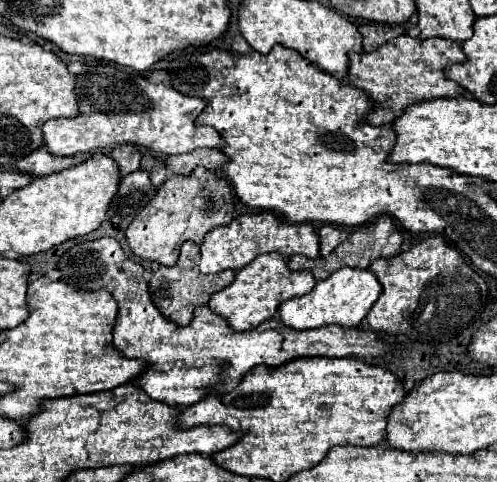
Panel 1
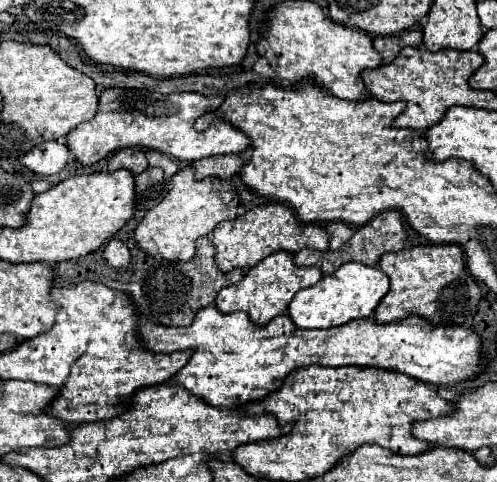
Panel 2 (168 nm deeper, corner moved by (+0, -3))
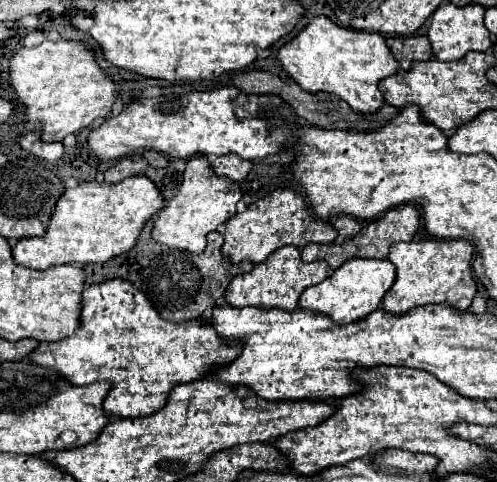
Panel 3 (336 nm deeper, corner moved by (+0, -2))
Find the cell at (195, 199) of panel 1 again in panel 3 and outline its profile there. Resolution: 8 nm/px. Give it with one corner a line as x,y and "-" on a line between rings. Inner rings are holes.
194,156
186,162
180,192
172,200
168,200
164,208
156,214
152,238
162,246
200,254
206,248
206,234
216,230
220,224
224,224
236,214
236,204
240,198
242,198
242,192
236,182
232,182
230,178
220,178
212,174
206,158

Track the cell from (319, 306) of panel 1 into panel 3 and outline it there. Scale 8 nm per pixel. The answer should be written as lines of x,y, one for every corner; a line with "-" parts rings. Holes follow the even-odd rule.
362,258
348,260
338,270
334,270
324,282
306,288
298,300
298,306
302,310
324,314
336,324
356,322
380,306
384,294
394,282
394,276
396,276
394,266
386,258
384,260
362,260

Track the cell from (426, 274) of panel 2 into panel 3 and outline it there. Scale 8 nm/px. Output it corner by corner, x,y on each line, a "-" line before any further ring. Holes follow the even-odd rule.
422,240
422,242
404,242
404,244
394,244
390,248
388,260
396,266
396,280
392,284
392,288
388,290
388,294
382,300
382,310
386,310
388,314
402,314
408,308
408,302
412,302
412,306
424,306
424,304
448,304
458,312
468,312
472,298
476,294
476,282
472,278
472,268
470,268
470,260
472,260
472,244
468,240

